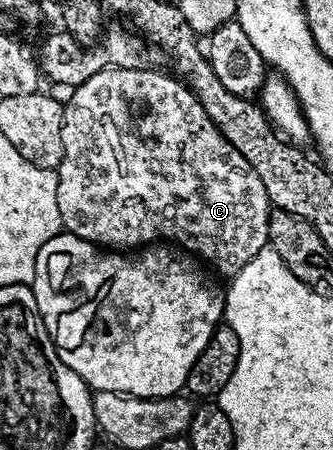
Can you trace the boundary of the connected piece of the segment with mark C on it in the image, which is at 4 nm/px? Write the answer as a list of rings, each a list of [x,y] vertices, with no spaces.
[[[136,66],[105,68],[68,93],[69,101],[66,99],[63,104],[63,162],[55,169],[61,227],[66,232],[109,250],[137,250],[157,241],[172,242],[196,254],[210,269],[218,268],[225,278],[232,278],[239,270],[243,270],[243,266],[247,266],[251,258],[255,258],[255,254],[259,254],[259,250],[268,245],[271,211],[269,195],[263,186],[263,178],[255,174],[251,162],[247,162],[247,158],[243,158],[243,154],[239,154],[239,150],[235,150],[235,146],[231,146],[231,142],[217,129],[201,101],[194,96],[192,88],[182,83],[176,75],[173,76],[148,72],[147,69]]]

